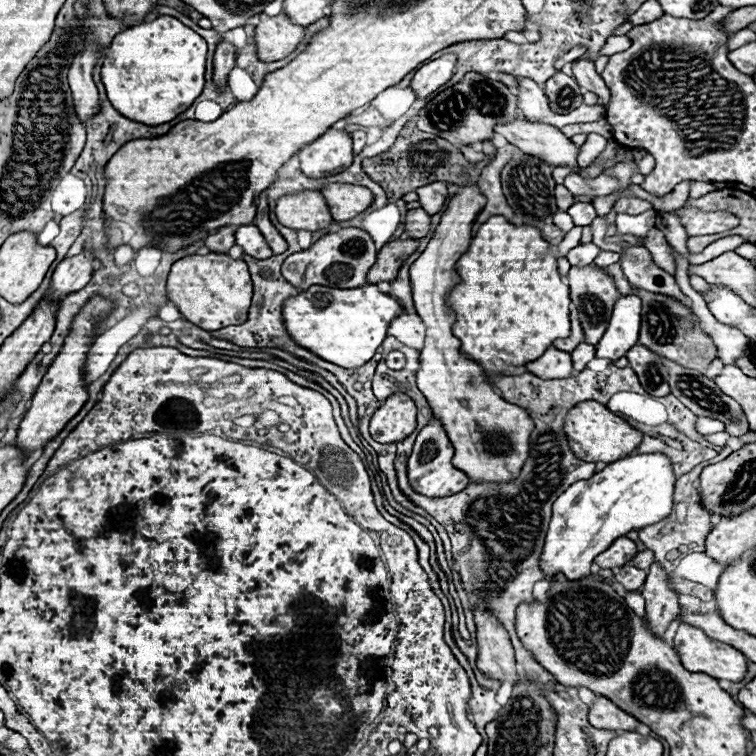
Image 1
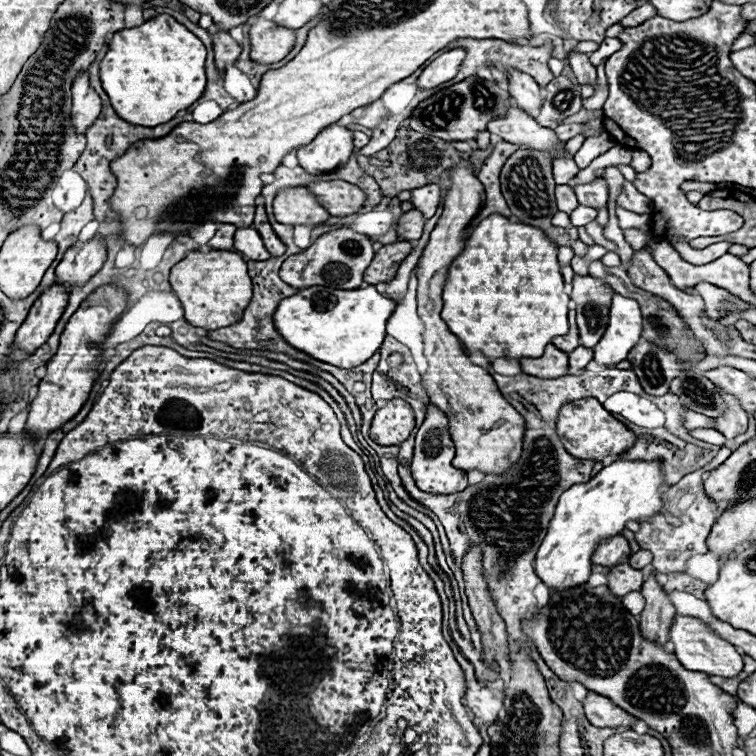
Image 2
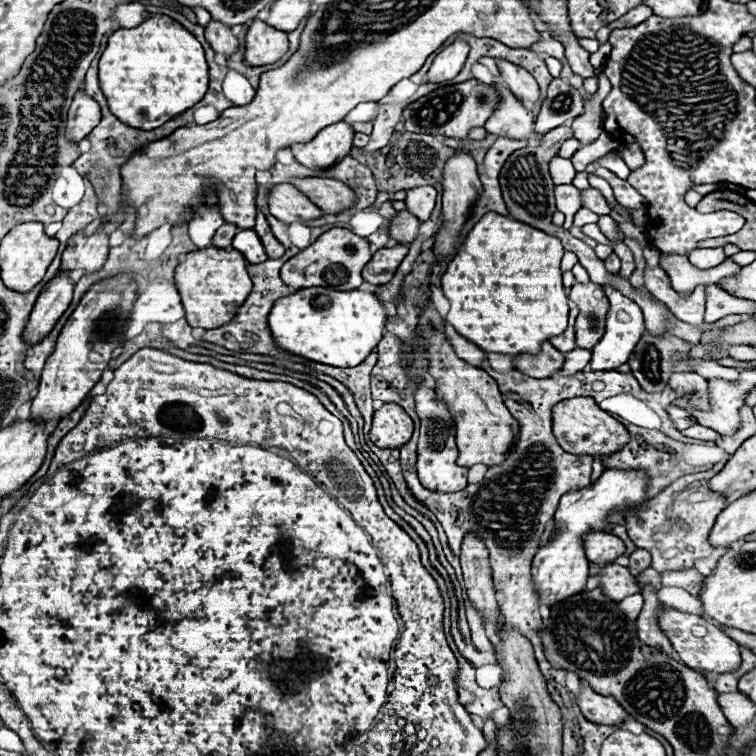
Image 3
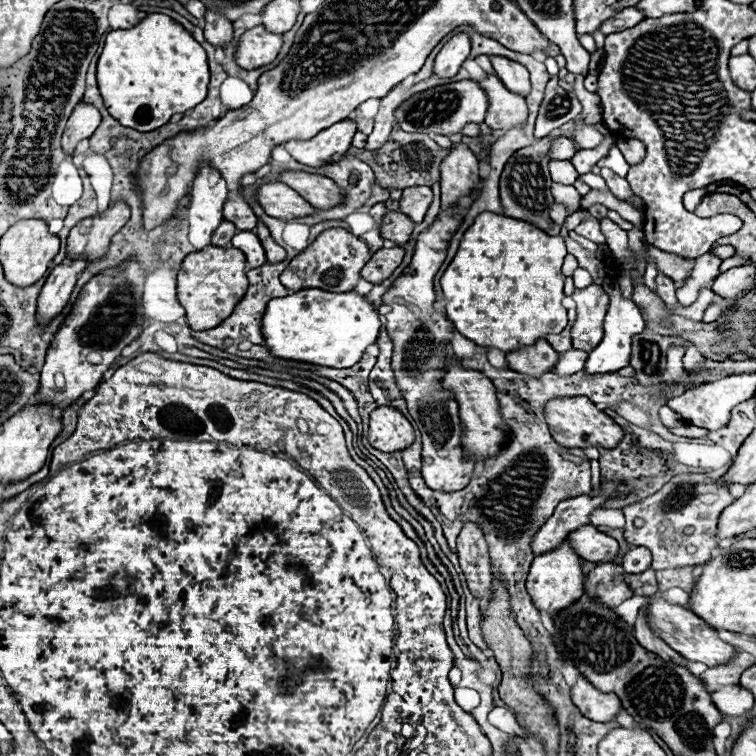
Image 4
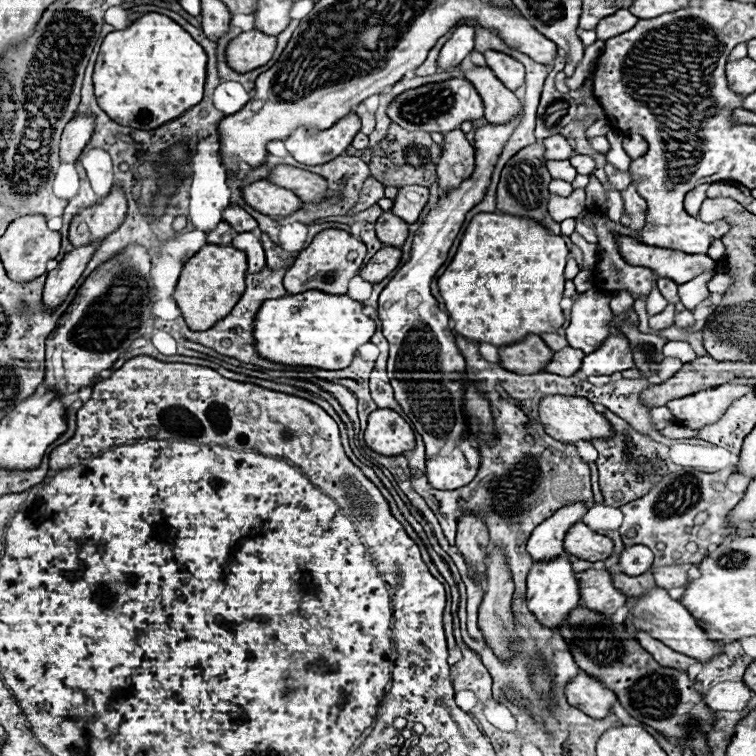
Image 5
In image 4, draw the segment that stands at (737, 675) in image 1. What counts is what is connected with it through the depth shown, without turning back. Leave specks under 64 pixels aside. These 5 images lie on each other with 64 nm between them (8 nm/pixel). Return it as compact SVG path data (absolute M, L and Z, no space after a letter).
M652 596L650 604L648 604L646 620L658 638L662 638L672 650L676 650L678 654L682 654L690 662L702 662L706 666L718 666L718 664L726 664L734 656L732 644L722 642L720 636L716 634L716 630L712 630L702 618L698 618L694 612L690 612L684 606L670 604L664 598Z

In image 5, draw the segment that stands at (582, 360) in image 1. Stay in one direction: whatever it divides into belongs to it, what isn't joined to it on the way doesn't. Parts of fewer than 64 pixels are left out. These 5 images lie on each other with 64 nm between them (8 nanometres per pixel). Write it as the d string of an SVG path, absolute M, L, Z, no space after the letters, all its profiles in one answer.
M566 346L566 348L554 352L552 360L544 366L544 370L558 374L558 376L574 376L578 372L578 366L582 366L582 358L584 358L582 350Z

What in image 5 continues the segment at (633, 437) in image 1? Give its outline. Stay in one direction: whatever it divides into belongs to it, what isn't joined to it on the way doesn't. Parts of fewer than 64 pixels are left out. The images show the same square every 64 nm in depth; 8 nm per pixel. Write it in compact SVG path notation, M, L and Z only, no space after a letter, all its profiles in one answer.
M544 396L540 400L538 406L538 420L544 426L546 434L550 434L552 438L560 440L560 442L578 442L578 440L590 440L590 438L612 438L614 432L610 428L610 424L604 420L602 414L598 414L592 406L590 400L582 398L582 396Z

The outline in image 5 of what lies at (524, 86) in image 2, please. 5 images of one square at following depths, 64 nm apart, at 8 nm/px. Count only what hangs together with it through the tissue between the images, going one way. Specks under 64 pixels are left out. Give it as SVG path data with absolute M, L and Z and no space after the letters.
M486 50L484 58L488 68L494 70L494 74L504 82L506 88L518 90L524 86L524 66L518 60L496 50Z

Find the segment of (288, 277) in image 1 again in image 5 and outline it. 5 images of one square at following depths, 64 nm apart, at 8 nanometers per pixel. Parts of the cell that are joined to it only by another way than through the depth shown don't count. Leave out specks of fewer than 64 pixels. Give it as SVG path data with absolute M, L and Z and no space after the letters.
M322 230L314 236L312 244L300 252L290 272L284 274L284 286L290 294L302 294L302 290L322 290L326 294L346 294L350 280L360 272L366 256L366 246L352 238L344 230Z

